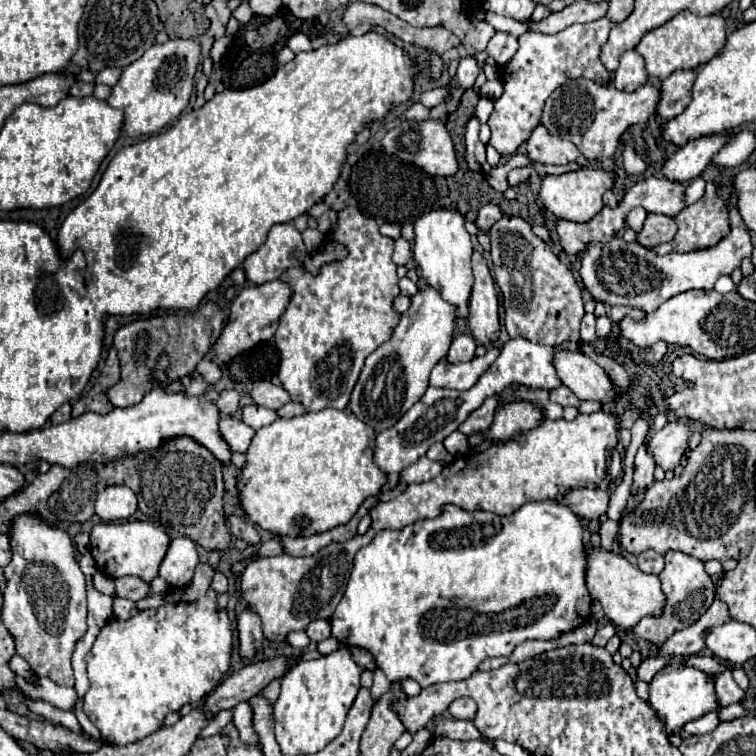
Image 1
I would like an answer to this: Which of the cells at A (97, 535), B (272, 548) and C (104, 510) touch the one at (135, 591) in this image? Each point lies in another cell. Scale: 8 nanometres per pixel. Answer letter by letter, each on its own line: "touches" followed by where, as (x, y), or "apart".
A: touches (134, 576)
B: apart
C: apart

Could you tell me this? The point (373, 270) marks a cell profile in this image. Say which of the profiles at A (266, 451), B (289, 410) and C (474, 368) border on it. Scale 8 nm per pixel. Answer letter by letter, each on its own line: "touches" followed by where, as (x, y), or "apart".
A: touches (327, 407)
B: touches (300, 404)
C: apart

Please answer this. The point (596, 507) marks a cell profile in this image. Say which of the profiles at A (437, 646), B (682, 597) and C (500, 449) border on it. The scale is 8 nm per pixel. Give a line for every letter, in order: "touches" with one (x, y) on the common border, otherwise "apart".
A: touches (569, 507)
B: apart
C: touches (583, 487)

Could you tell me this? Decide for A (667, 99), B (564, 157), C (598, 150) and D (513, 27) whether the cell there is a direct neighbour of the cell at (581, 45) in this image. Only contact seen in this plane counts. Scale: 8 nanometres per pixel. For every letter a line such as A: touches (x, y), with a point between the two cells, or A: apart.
A: apart
B: touches (530, 133)
C: touches (565, 82)
D: touches (525, 32)

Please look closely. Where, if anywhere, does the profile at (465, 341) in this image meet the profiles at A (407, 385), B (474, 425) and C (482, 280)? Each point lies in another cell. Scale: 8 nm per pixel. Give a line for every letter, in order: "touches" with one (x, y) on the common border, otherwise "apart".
A: touches (449, 348)
B: apart
C: touches (472, 336)

